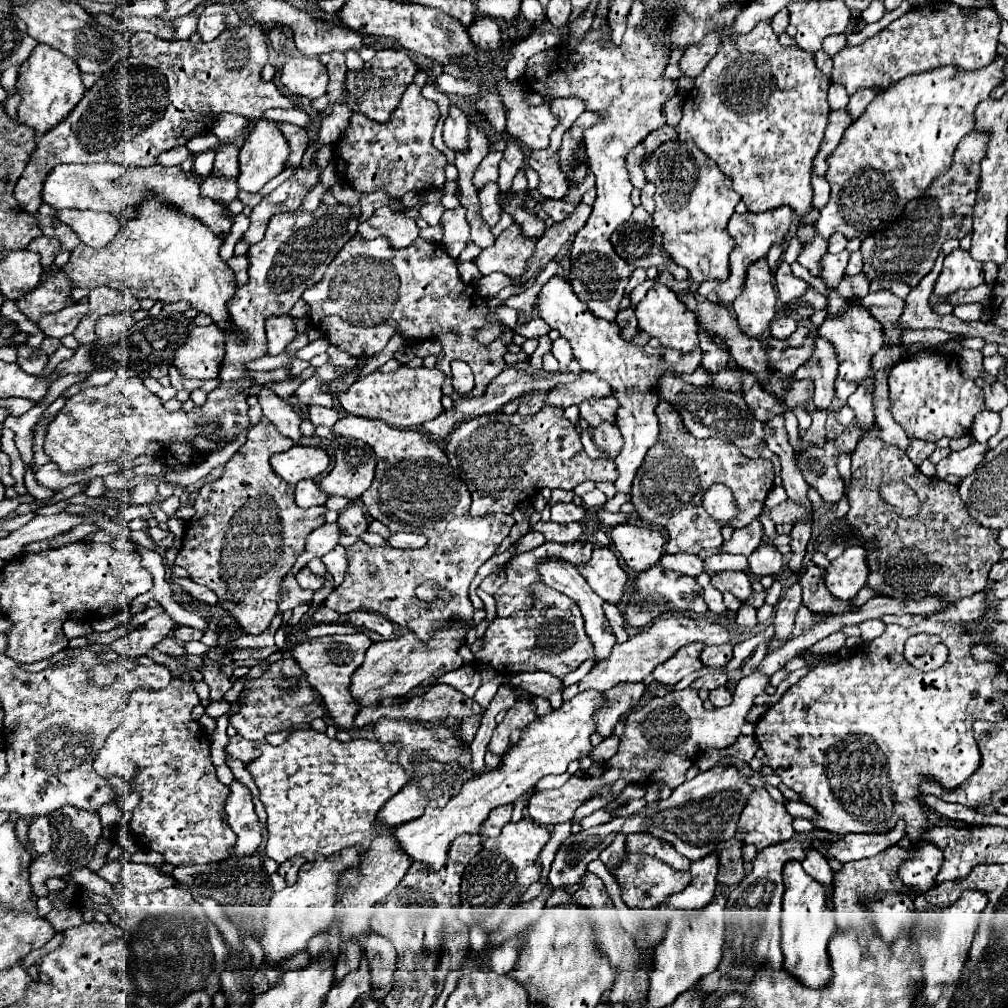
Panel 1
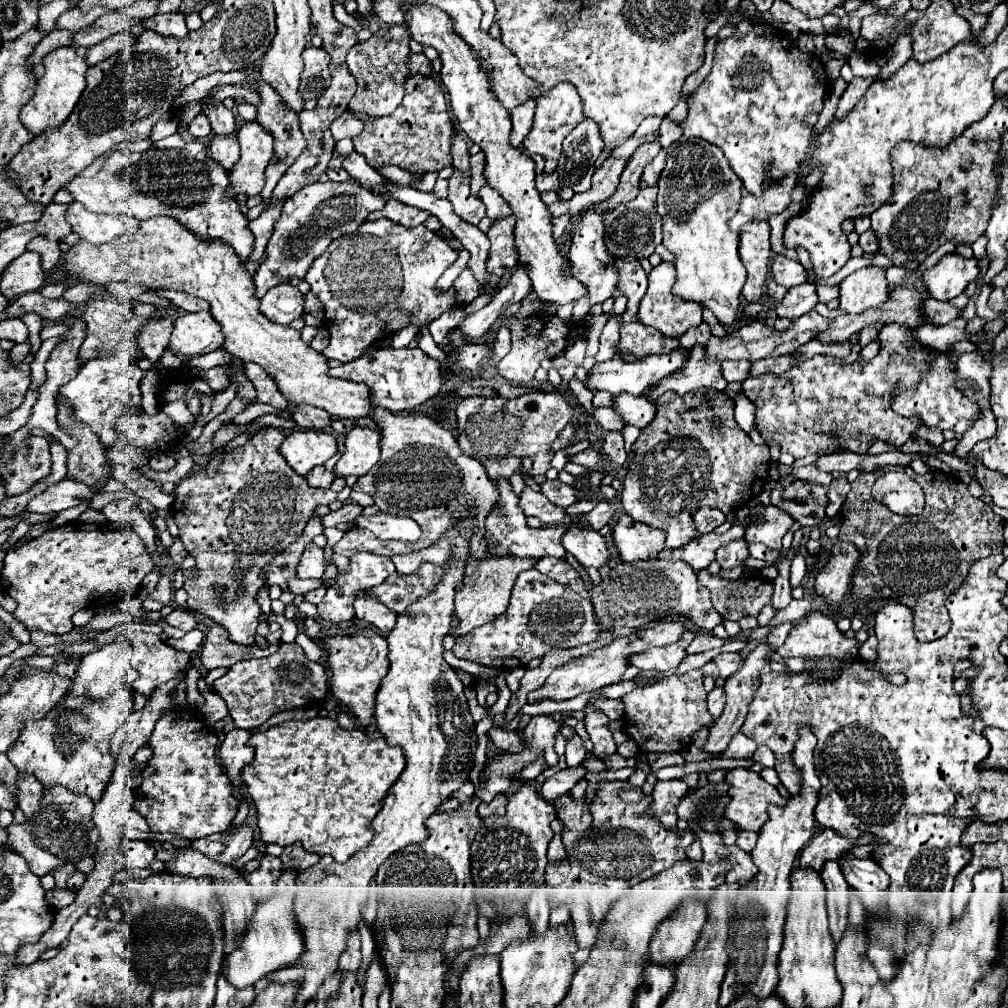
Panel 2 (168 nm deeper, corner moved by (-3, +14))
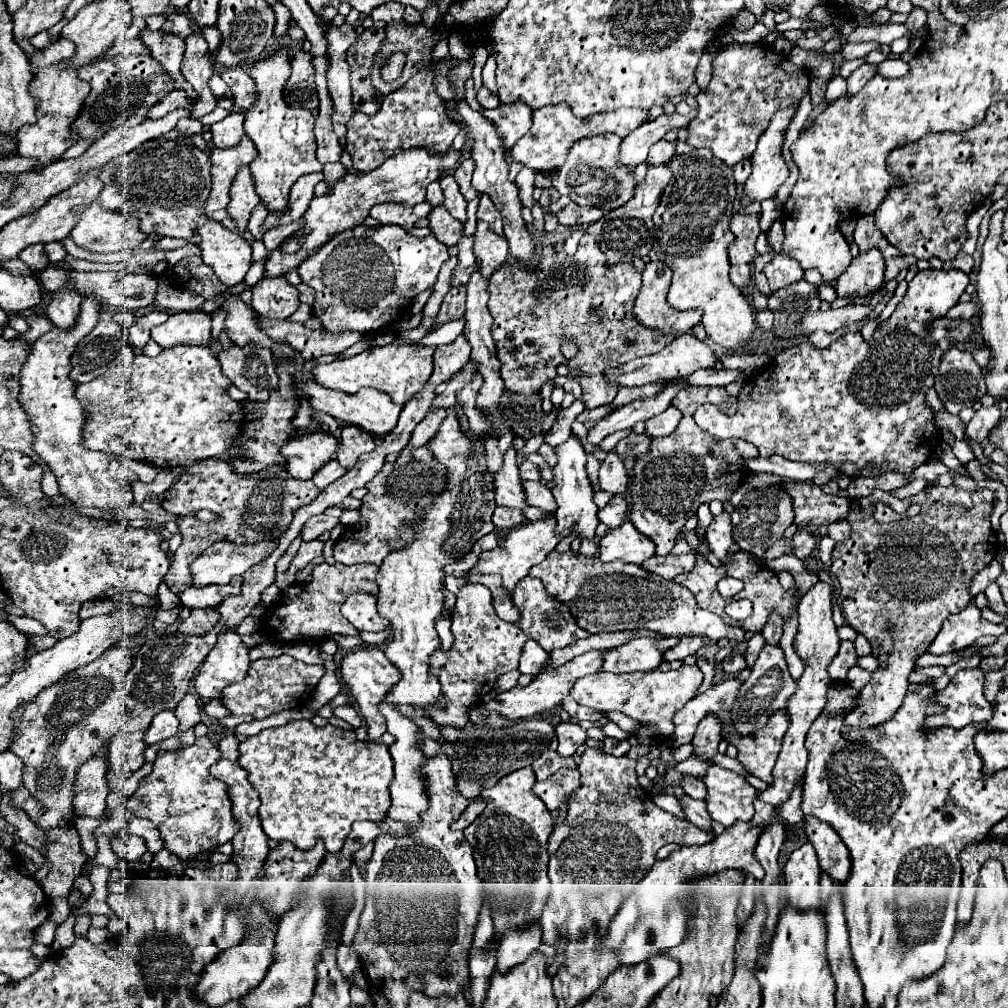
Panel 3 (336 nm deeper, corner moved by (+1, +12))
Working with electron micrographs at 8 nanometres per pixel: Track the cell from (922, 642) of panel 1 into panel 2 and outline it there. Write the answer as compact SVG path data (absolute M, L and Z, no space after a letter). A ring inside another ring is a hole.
M889 467L859 473L851 483L847 501L841 505L843 525L839 539L855 543L861 553L851 583L853 595L863 607L873 597L889 597L909 605L915 611L915 637L921 643L935 641L949 633L951 621L945 599L961 585L969 565L983 557L997 555L1005 547L1005 519L993 513L985 501L973 497L959 477L943 471L929 471L929 477L913 471L913 479L923 485L927 495L925 509L917 517L893 515L887 505L877 503L871 497L873 481L885 469Z

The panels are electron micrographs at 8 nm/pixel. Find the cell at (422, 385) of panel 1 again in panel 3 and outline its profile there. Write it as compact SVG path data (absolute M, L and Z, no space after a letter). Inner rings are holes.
M393 341L385 347L373 347L355 357L349 357L349 359L337 359L327 365L315 365L313 377L321 387L343 391L349 395L353 395L361 387L375 387L375 389L391 395L391 399L395 403L403 405L411 399L411 395L421 391L421 387L427 383L427 379L433 371L433 351L435 351L435 347Z

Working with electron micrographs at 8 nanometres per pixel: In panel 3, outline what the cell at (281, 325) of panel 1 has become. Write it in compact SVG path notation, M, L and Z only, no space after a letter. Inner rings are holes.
M283 277L261 279L251 293L251 307L265 319L289 319L299 307L299 291Z

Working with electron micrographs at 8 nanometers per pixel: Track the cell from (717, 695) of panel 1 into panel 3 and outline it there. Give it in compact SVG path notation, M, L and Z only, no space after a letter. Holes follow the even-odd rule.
M709 715L699 723L697 733L695 733L693 741L691 741L693 755L703 759L703 761L709 761L713 765L721 765L721 767L727 767L727 769L731 769L735 773L747 775L747 771L741 769L737 759L719 755L719 751L717 751L719 741L721 741L721 723L715 719L715 715Z

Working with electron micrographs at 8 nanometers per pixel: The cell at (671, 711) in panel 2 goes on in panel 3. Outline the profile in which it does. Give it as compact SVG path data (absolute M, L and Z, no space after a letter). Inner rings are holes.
M683 665L677 671L635 671L625 675L613 675L613 673L593 673L583 679L577 679L575 687L571 689L571 697L595 711L603 709L617 709L631 719L639 723L655 723L659 737L671 737L675 731L673 715L677 709L681 709L687 701L691 701L697 693L697 687L703 681L703 673L697 665Z

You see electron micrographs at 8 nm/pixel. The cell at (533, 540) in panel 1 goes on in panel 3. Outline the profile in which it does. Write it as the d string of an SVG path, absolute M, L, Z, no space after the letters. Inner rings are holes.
M495 507L495 513L493 513L493 523L495 527L499 529L511 529L511 527L517 527L525 521L523 513L517 511L517 509L509 509L509 507Z

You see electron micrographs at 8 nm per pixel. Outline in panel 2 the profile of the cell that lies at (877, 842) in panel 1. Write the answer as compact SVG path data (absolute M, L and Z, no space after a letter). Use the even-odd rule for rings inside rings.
M823 829L821 833L817 833L817 837L813 837L813 841L801 851L799 857L799 865L801 867L813 867L815 871L821 869L821 863L829 861L829 859L839 859L843 853L847 853L849 849L857 847L857 845L869 845L875 841L873 833L863 833L857 841L851 841L847 837L841 837L837 831L833 829Z

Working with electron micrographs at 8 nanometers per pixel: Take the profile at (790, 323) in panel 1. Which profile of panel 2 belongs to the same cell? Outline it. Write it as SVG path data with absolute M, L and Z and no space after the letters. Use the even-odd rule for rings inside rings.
M807 281L799 287L789 289L775 311L779 317L787 317L787 319L795 321L801 315L809 313L815 305L817 305L817 291L815 291L815 285Z

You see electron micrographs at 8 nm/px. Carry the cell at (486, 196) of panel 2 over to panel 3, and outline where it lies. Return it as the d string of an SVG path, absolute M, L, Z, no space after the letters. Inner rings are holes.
M481 195L481 203L479 203L479 209L477 209L477 219L485 221L493 233L503 235L501 213L497 211L497 207L493 207L493 201L487 195Z

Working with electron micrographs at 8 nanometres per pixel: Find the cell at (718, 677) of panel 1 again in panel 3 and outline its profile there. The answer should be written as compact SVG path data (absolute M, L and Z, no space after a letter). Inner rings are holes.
M729 655L721 661L721 667L723 667L725 675L737 675L739 671L747 669L747 663L745 663L743 655Z

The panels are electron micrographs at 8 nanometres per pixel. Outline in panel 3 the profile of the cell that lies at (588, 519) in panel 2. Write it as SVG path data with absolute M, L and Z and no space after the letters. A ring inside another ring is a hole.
M615 495L609 501L609 505L599 511L599 521L605 523L609 529L615 529L625 521L627 511L629 511L629 501L623 495Z

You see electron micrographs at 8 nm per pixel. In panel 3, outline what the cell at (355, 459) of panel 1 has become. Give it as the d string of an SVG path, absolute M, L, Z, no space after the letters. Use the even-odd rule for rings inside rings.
M345 425L341 431L341 445L337 449L337 461L343 467L353 467L363 453L371 453L375 449L373 435L357 425Z

